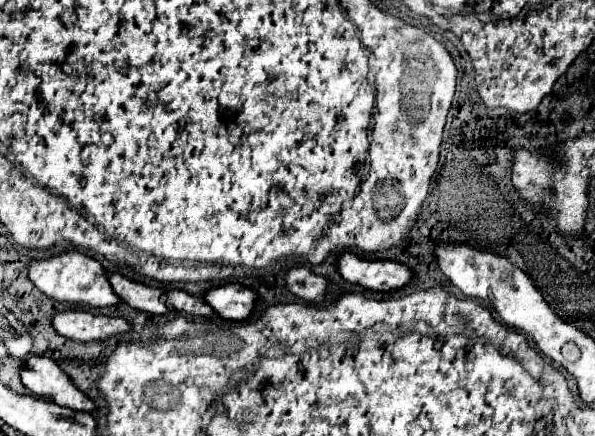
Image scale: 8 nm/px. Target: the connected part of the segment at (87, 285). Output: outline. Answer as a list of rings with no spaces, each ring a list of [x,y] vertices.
[[[61,253],[47,261],[31,261],[29,267],[29,279],[37,289],[41,289],[47,297],[55,301],[67,301],[71,305],[87,305],[87,307],[115,307],[121,303],[117,293],[113,291],[105,269],[99,261],[83,255],[83,253]]]

